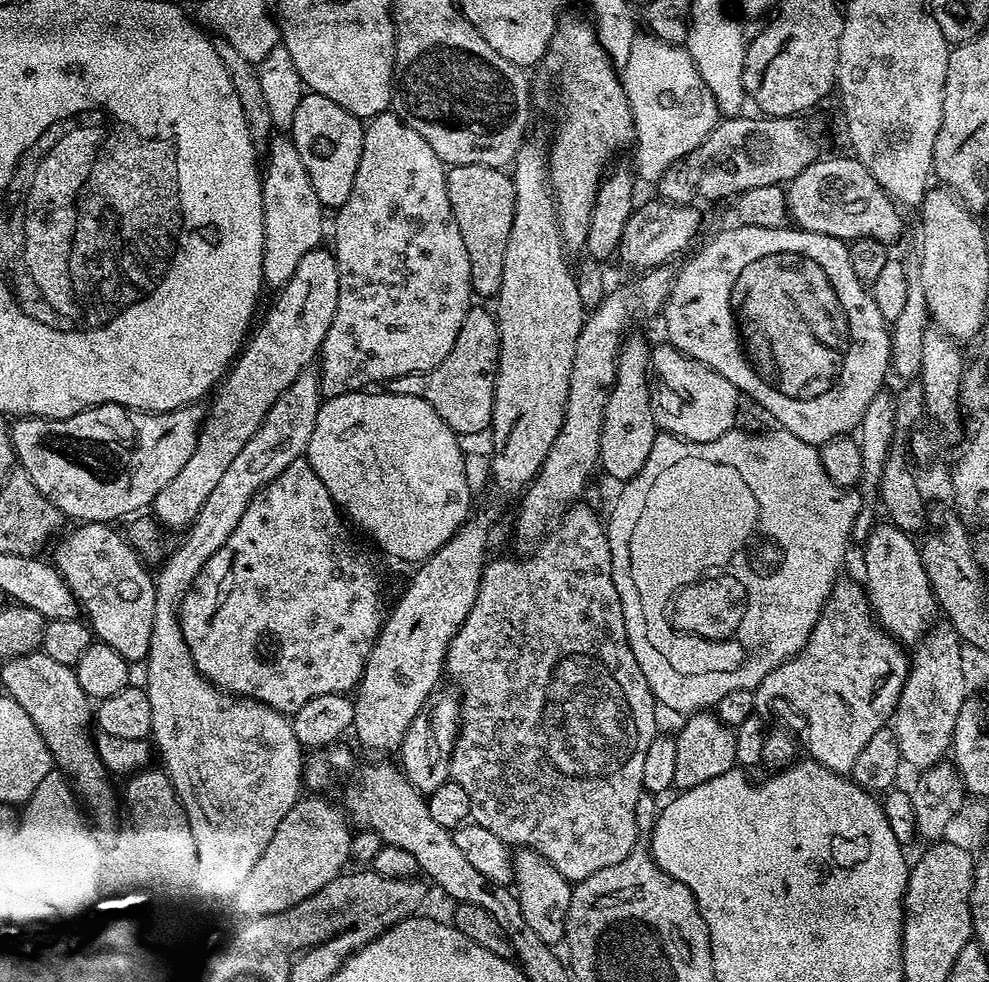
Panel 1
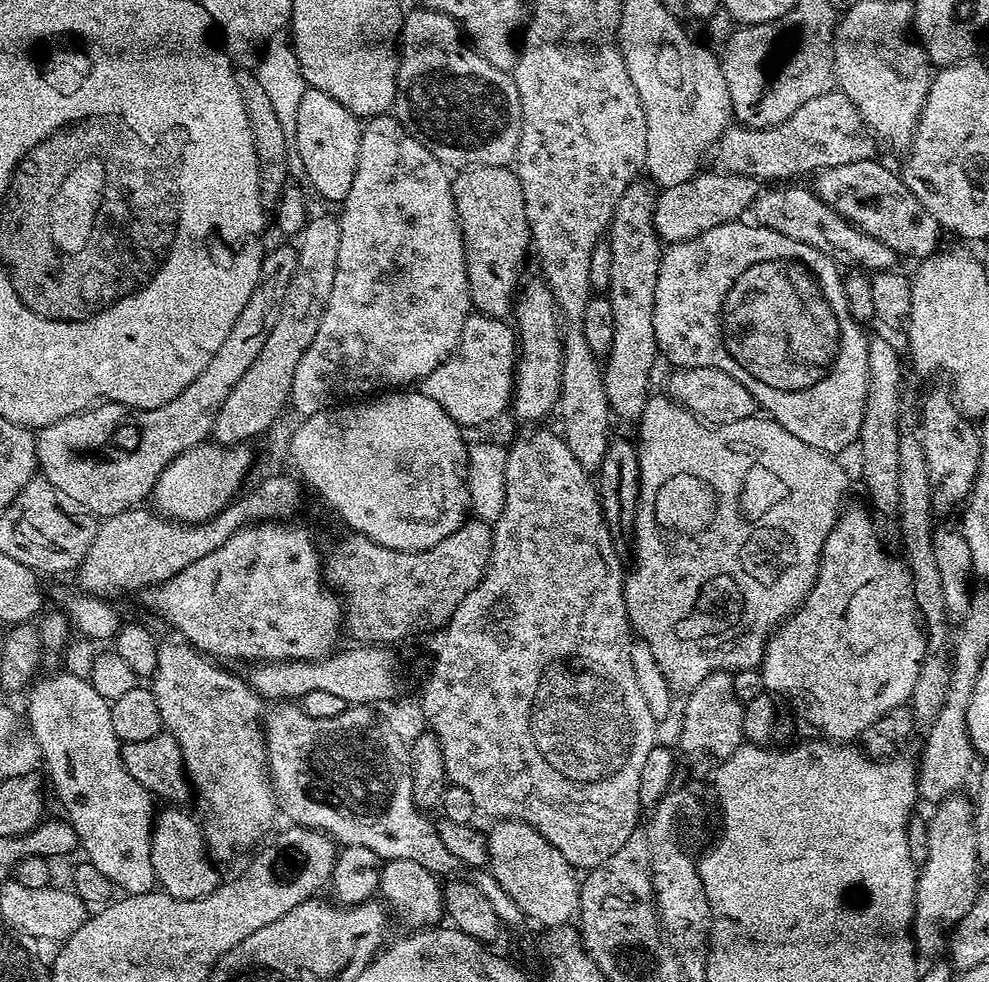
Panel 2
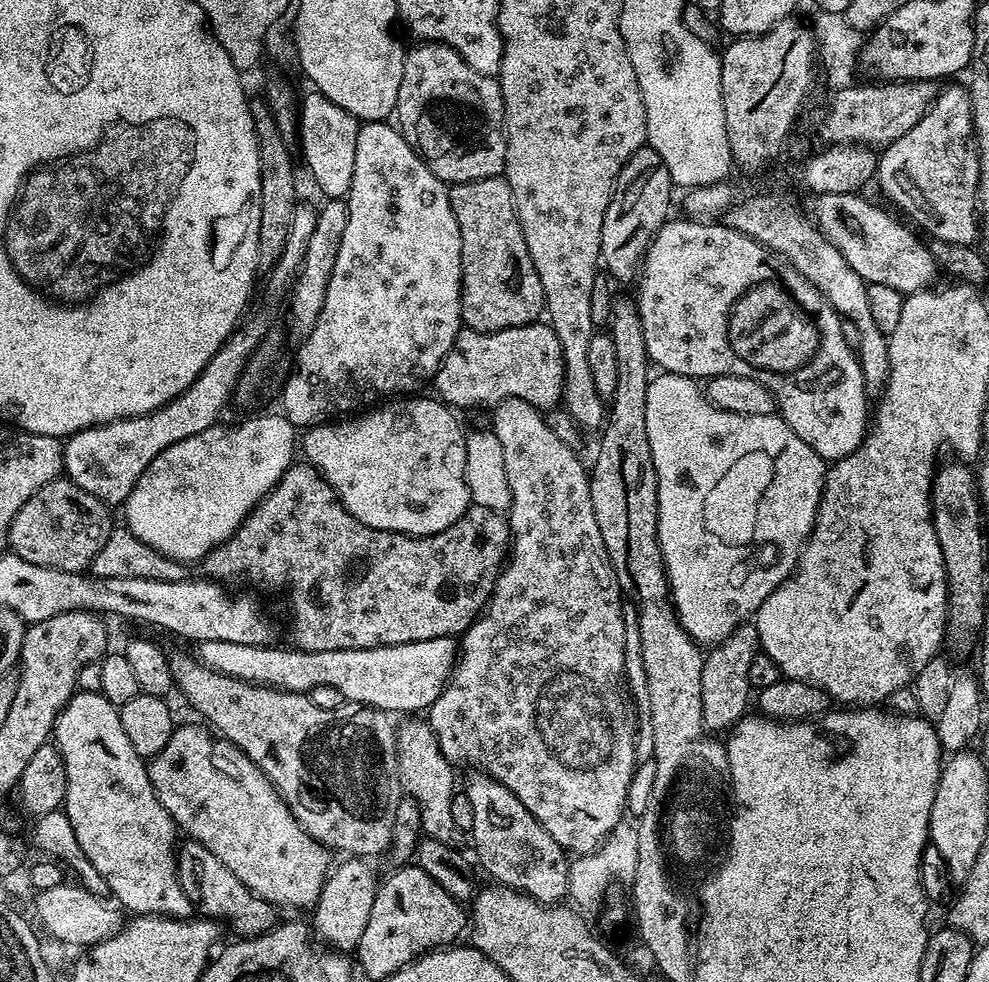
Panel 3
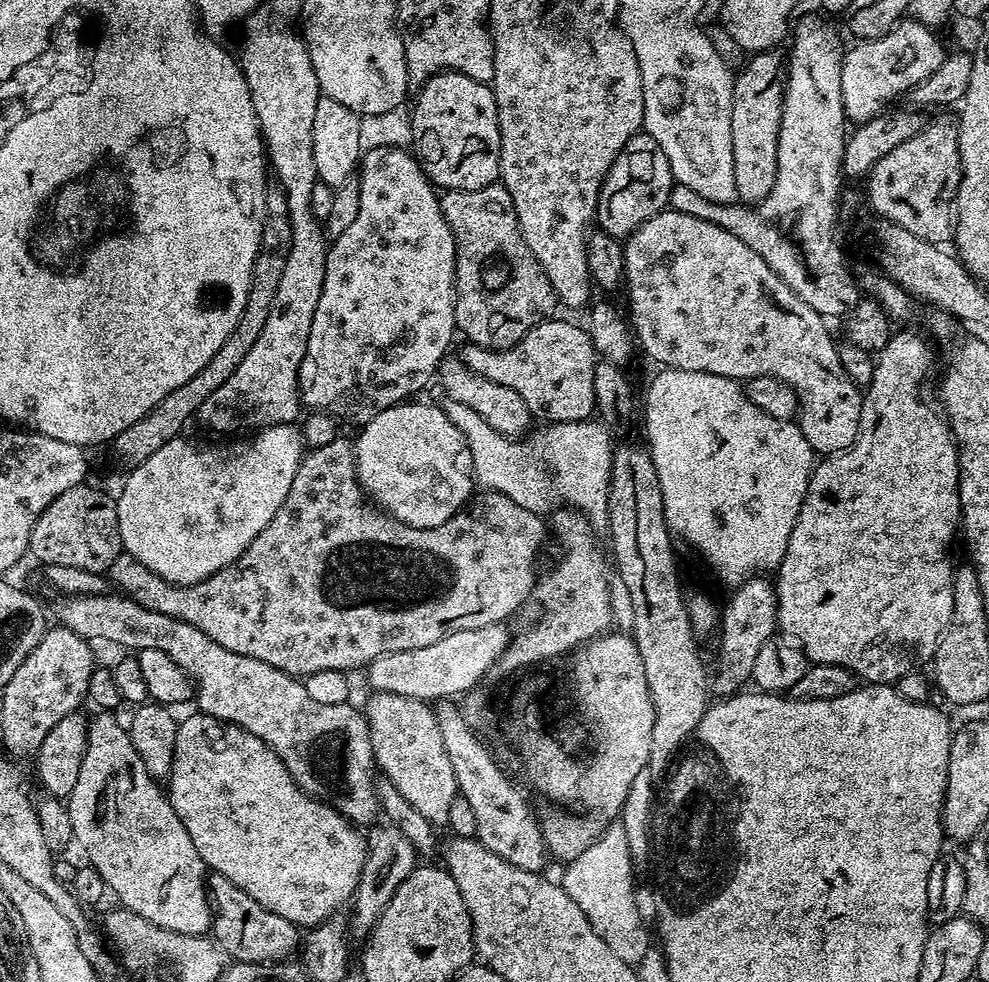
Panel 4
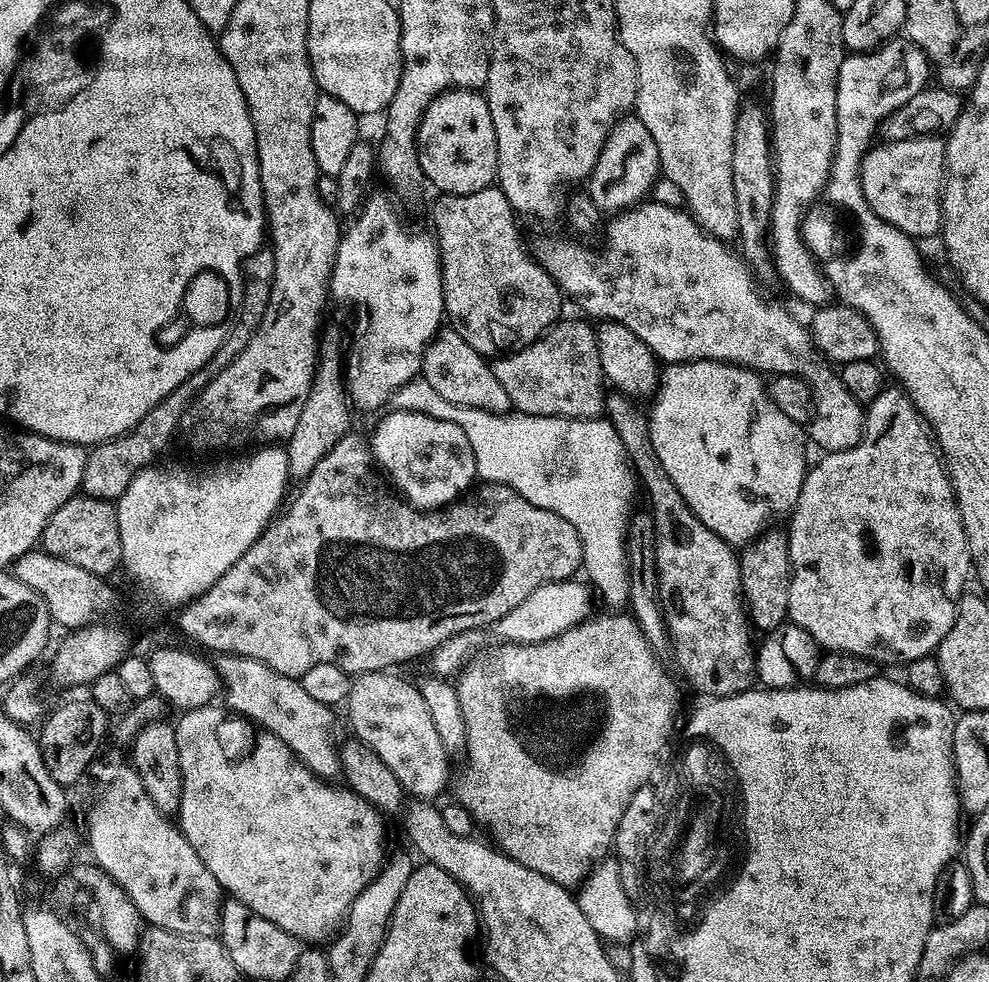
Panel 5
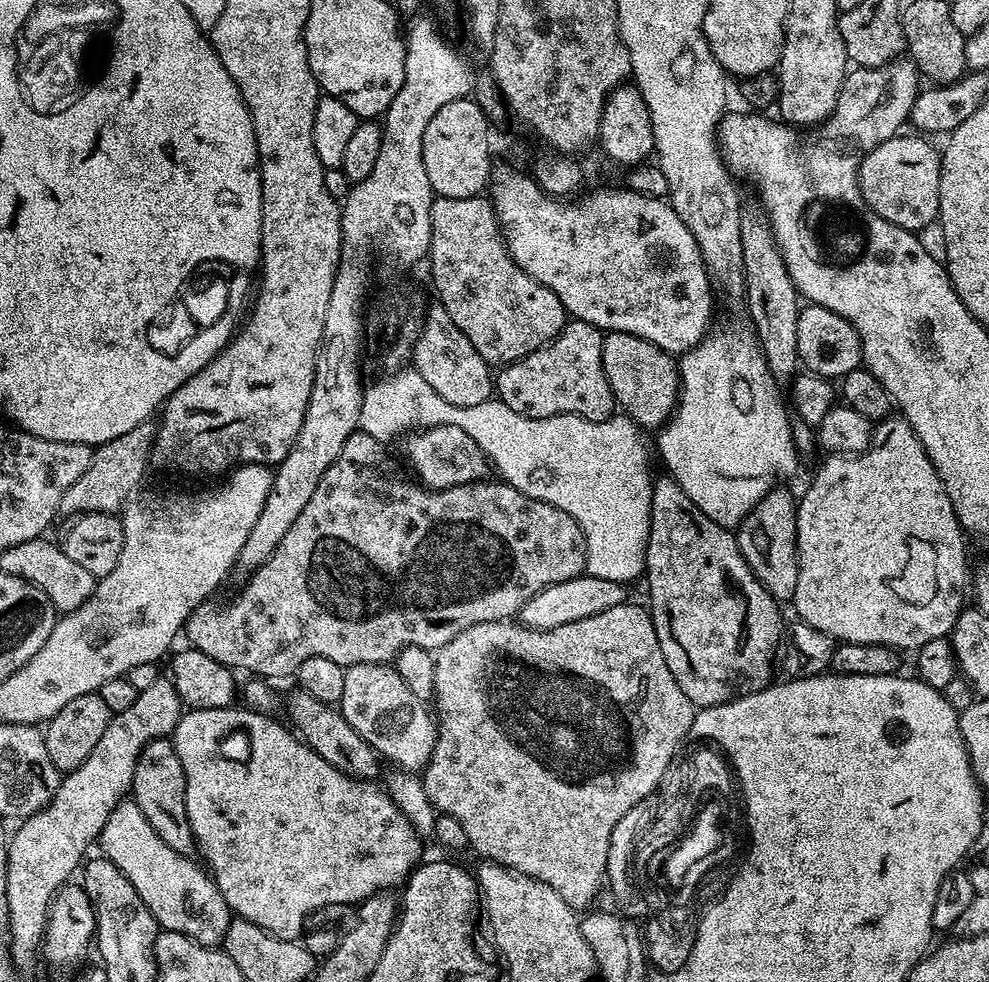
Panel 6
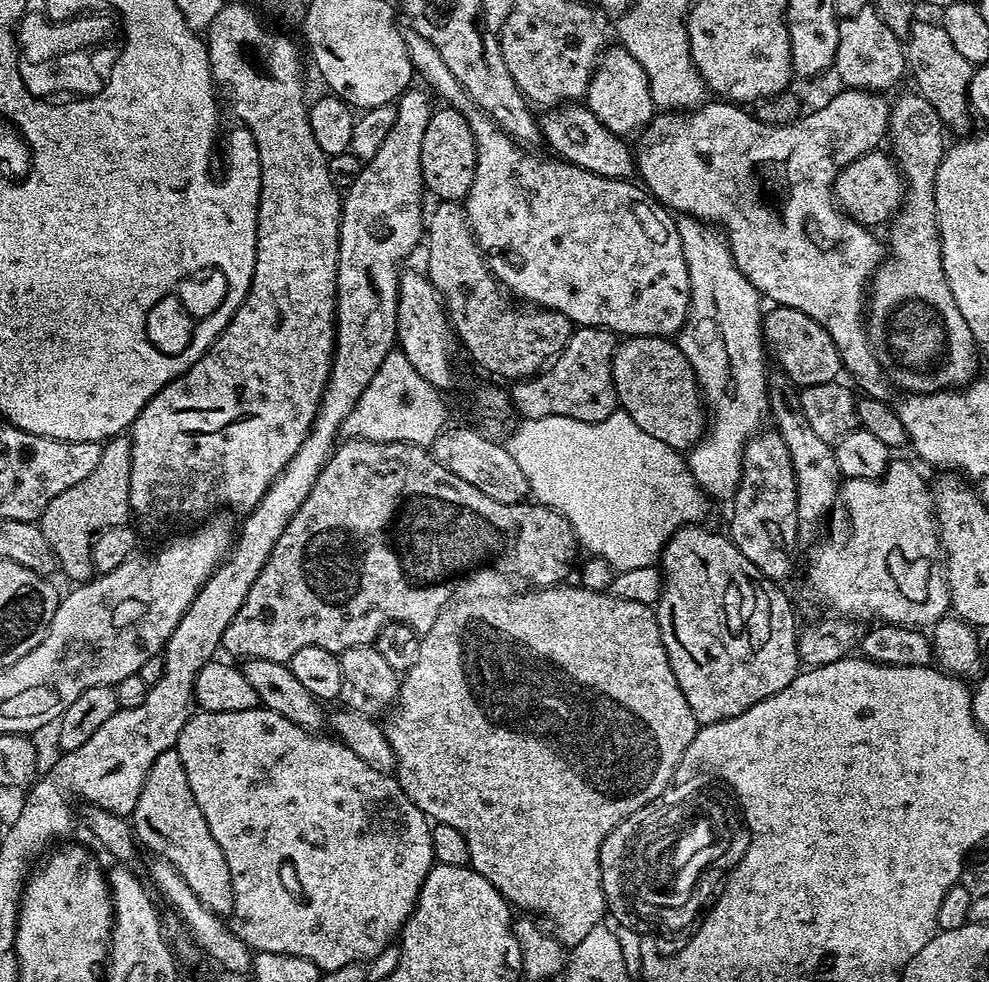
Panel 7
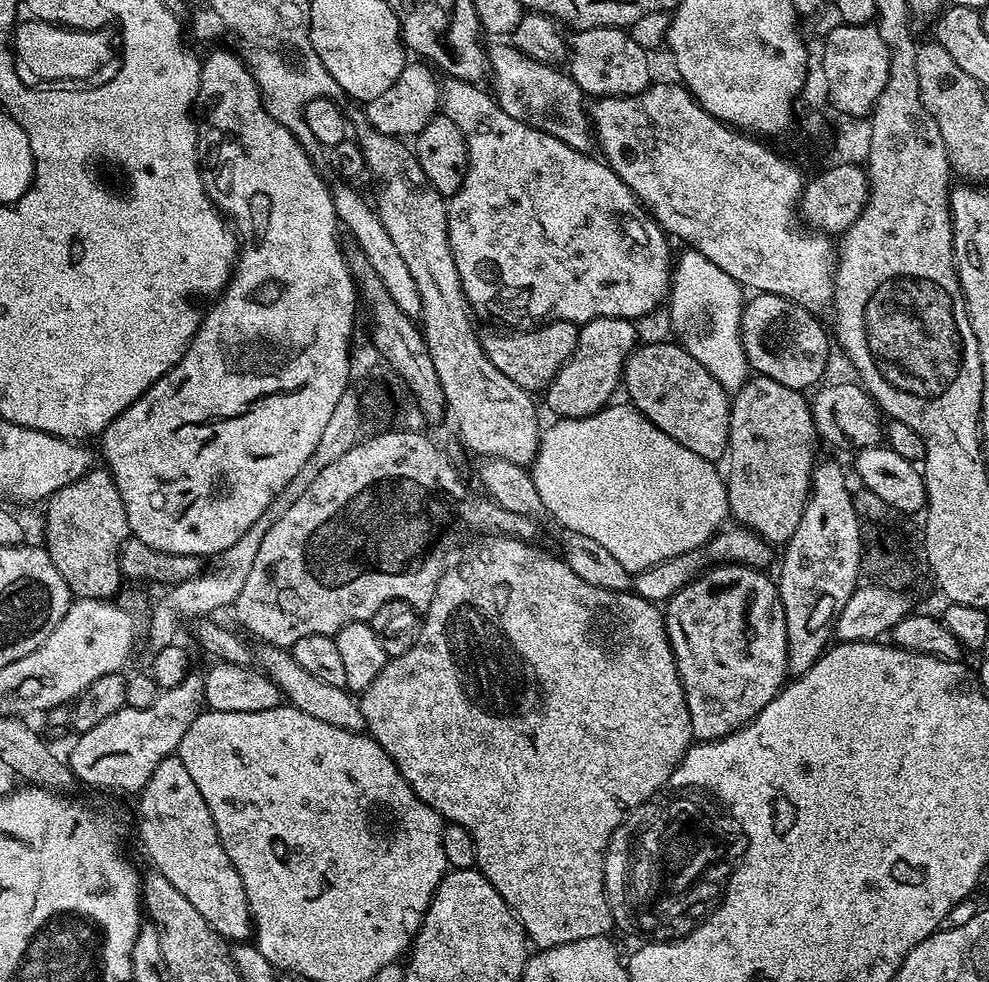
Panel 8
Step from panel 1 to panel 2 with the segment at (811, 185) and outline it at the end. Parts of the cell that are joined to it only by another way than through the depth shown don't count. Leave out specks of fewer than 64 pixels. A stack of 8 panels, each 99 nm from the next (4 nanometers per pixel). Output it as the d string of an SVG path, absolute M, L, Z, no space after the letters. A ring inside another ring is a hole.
M879 159L859 160L850 162L846 166L834 166L825 168L815 173L814 191L816 197L826 206L830 206L842 218L846 218L855 228L861 228L866 234L878 238L886 246L890 246L897 254L897 257L913 256L913 261L919 262L926 256L932 256L941 247L940 236L942 229L940 223L929 214L922 206L920 199L911 192L903 179L896 176L884 164L879 164Z

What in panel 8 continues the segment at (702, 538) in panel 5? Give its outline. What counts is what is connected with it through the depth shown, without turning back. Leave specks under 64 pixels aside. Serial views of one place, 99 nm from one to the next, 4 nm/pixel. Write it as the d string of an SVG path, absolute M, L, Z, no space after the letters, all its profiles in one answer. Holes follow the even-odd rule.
M718 564L709 567L698 579L690 582L678 594L674 594L666 602L663 609L664 625L668 631L668 641L672 647L672 653L676 659L676 669L680 675L680 681L686 694L686 706L690 710L690 722L692 723L692 735L697 741L720 740L731 732L738 732L744 725L749 724L770 701L780 693L789 679L788 647L786 646L786 614L782 610L780 590L775 579L772 580L761 569L747 568L745 564Z

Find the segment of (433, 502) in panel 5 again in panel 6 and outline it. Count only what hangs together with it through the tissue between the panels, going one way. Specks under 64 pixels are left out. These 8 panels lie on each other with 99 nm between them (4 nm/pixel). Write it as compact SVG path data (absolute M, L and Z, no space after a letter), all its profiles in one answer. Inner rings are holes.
M458 426L422 428L413 431L404 442L404 452L408 455L407 467L425 488L453 488L459 484L480 482L490 472L490 465L474 438L470 438L466 430L458 430Z

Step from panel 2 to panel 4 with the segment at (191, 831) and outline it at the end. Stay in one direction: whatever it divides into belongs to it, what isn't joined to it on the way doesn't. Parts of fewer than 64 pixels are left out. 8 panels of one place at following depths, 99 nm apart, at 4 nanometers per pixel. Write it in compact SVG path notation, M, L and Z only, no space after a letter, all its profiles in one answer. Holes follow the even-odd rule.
M211 873L206 883L210 893L212 913L211 935L228 951L233 961L242 964L274 964L289 959L292 951L297 951L302 940L302 932L297 925L286 922L279 914L266 910L266 906L258 906L246 890L238 890L230 878L222 878L222 874Z

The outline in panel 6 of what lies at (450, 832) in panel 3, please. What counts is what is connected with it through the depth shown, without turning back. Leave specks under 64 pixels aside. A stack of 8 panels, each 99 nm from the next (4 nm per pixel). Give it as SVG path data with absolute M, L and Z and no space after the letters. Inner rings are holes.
M355 664L345 668L344 673L346 679L338 707L346 722L366 738L377 756L387 763L389 760L389 765L419 773L428 765L436 745L438 724L429 705L419 700L414 690L402 682L395 667L388 664Z

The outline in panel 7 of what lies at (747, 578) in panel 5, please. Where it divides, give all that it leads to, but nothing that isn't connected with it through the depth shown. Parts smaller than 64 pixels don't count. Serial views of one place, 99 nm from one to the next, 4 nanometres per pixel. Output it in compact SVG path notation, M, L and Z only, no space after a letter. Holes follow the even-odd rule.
M761 430L744 447L744 468L740 472L732 506L731 540L766 578L784 582L796 564L796 540L800 536L800 527L794 466L790 450L786 450L786 442L779 432Z

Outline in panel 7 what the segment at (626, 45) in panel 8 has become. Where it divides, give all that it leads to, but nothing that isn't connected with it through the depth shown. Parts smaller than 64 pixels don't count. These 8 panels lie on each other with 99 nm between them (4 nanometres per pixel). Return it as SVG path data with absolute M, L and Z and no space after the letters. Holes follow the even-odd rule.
M623 46L605 47L596 69L588 83L586 103L588 109L610 130L621 138L635 137L641 130L647 128L654 115L652 91L648 85L649 76L642 66L638 66L638 58L630 54Z

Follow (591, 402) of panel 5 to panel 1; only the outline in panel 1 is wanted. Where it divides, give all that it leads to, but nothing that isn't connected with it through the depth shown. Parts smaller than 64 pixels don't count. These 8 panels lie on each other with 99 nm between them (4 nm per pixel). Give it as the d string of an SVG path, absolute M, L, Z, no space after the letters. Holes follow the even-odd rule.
M479 306L469 308L462 318L462 330L454 338L454 350L442 358L438 366L429 372L415 372L387 381L387 391L406 394L410 398L422 398L438 410L438 418L446 422L458 434L471 434L486 430L492 423L496 363L500 357L500 335L496 333L496 318Z

